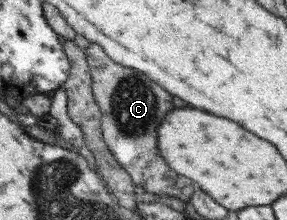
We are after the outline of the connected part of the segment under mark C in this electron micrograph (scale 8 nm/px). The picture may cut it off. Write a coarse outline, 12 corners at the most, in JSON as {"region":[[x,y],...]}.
{"region":[[99,44],[86,53],[103,135],[146,192],[190,203],[158,126],[174,96]]}

